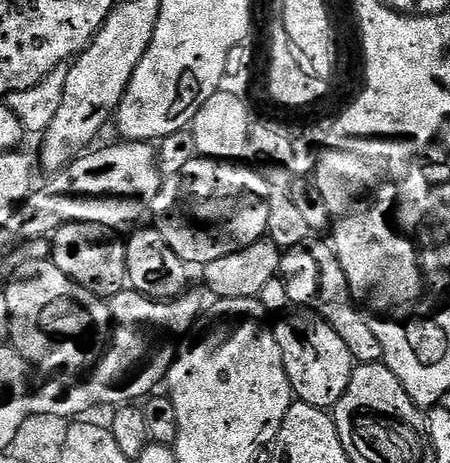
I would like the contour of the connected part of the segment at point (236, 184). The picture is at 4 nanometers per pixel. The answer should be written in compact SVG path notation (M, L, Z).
M197 157L178 169L174 177L164 179L158 193L152 198L150 215L156 218L155 230L162 233L166 245L182 261L189 265L203 265L210 261L218 261L218 257L230 257L230 253L238 253L250 245L261 242L267 236L266 217L268 216L268 201L270 188L260 175L259 170L236 161L221 161Z

